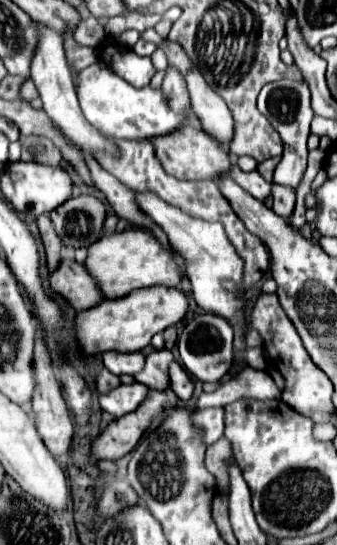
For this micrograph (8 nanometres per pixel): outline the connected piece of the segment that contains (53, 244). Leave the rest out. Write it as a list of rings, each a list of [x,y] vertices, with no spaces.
[[[40,215],[38,217],[38,227],[40,227],[40,237],[44,241],[44,247],[46,247],[48,267],[50,267],[50,271],[54,271],[60,265],[60,253],[62,253],[62,249],[66,245],[58,237],[58,233],[56,233],[56,229],[54,229],[54,225],[52,225],[52,221],[50,221],[48,215]]]

